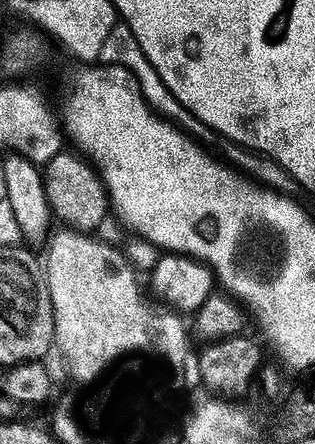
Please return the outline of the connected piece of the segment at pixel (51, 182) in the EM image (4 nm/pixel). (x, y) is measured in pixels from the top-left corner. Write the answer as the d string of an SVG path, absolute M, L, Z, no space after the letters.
M61 152L43 167L45 194L53 219L61 227L77 230L80 234L95 235L102 224L110 216L108 193L95 166L79 153Z

